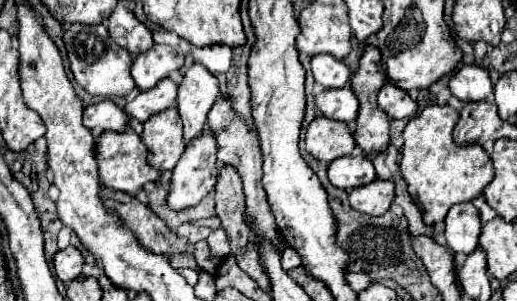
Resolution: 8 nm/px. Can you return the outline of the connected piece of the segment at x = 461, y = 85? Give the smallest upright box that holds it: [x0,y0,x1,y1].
[450,63,492,101]

